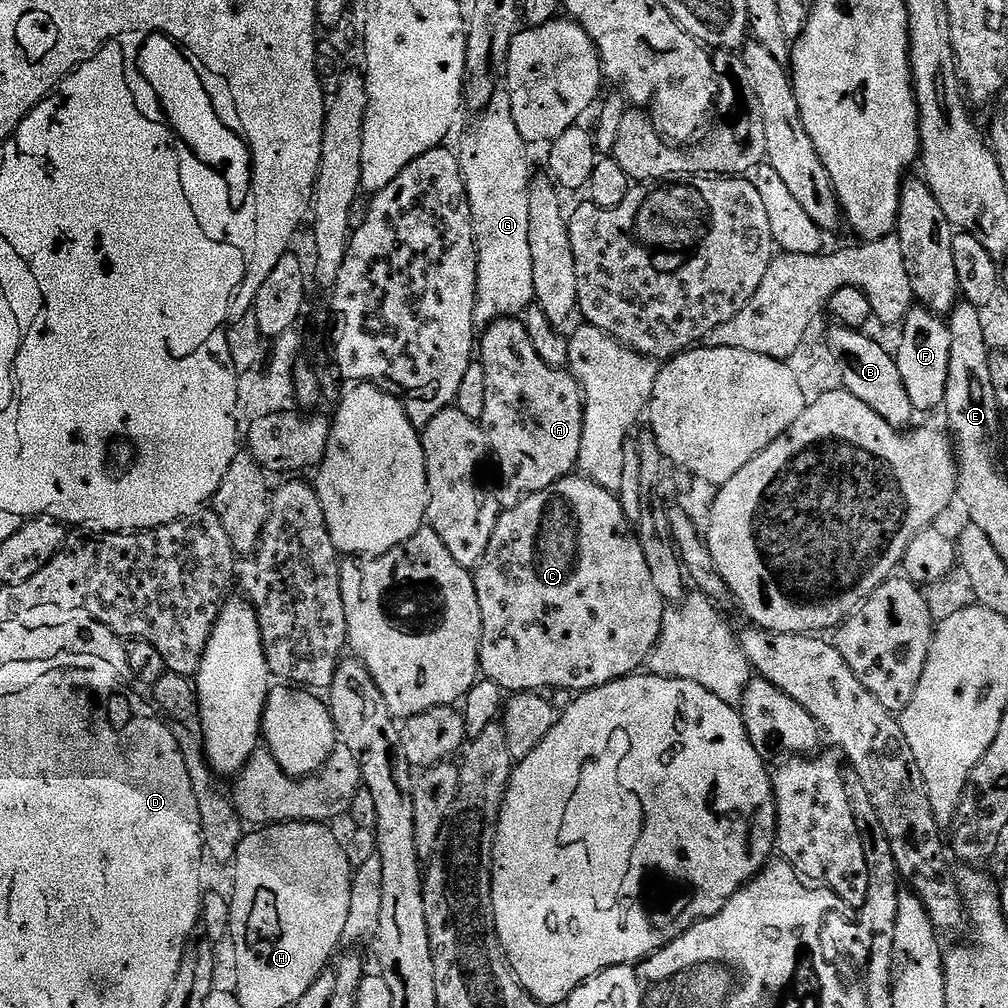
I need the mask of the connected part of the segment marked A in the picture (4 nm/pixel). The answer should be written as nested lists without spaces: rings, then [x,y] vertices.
[[[505,318],[487,325],[478,340],[478,360],[486,374],[486,406],[479,423],[500,467],[501,509],[513,508],[530,494],[554,486],[577,467],[584,392],[567,371],[551,368],[538,358],[528,325],[520,318]]]

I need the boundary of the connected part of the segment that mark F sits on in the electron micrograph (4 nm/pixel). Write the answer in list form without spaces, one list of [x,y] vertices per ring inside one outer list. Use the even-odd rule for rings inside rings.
[[[913,306],[899,332],[900,345],[894,348],[894,355],[913,409],[917,413],[939,409],[944,403],[946,374],[950,370],[950,330],[945,317],[929,308]]]

